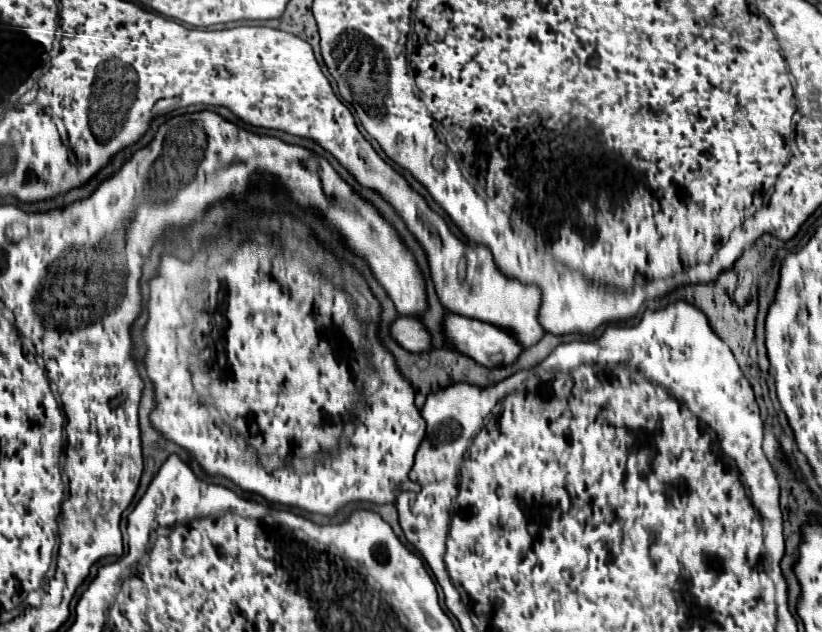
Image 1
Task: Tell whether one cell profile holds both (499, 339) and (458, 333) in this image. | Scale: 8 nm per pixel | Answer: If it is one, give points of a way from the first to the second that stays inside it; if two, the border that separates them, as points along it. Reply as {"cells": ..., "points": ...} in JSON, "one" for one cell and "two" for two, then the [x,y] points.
{"cells":"one","points":[[472,335]]}

